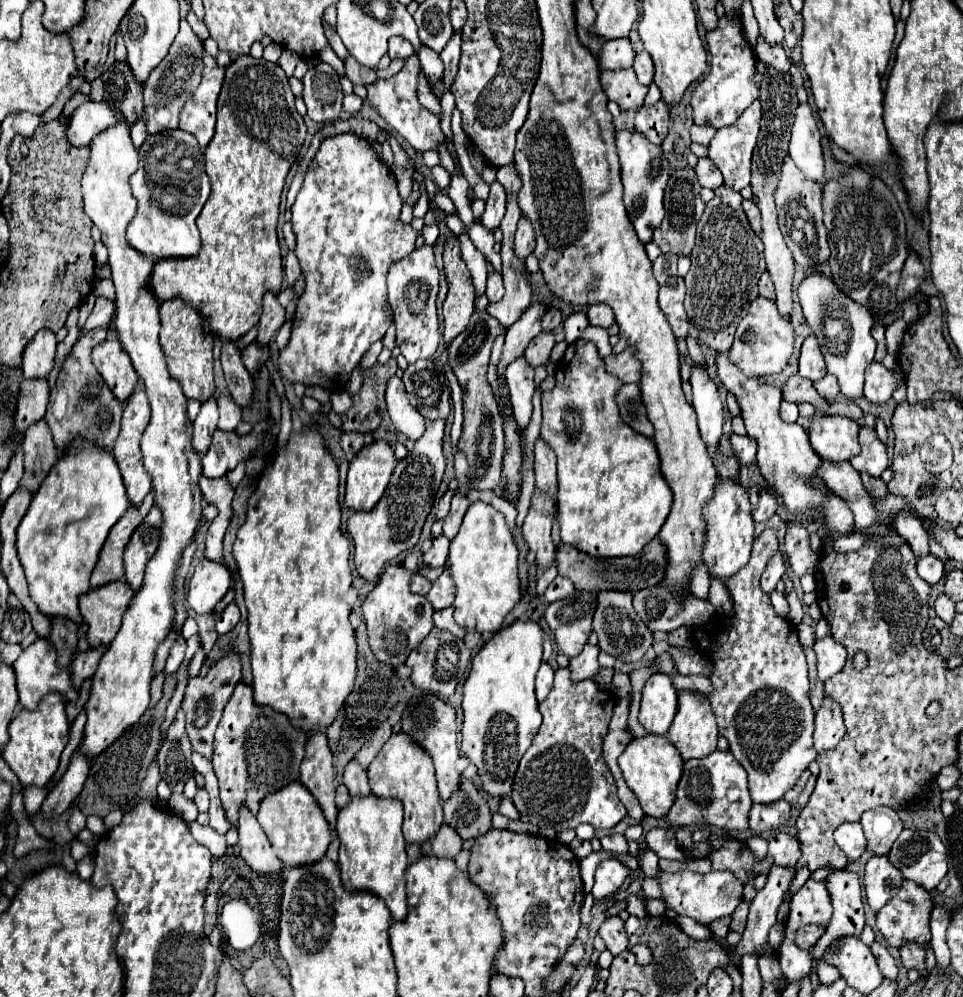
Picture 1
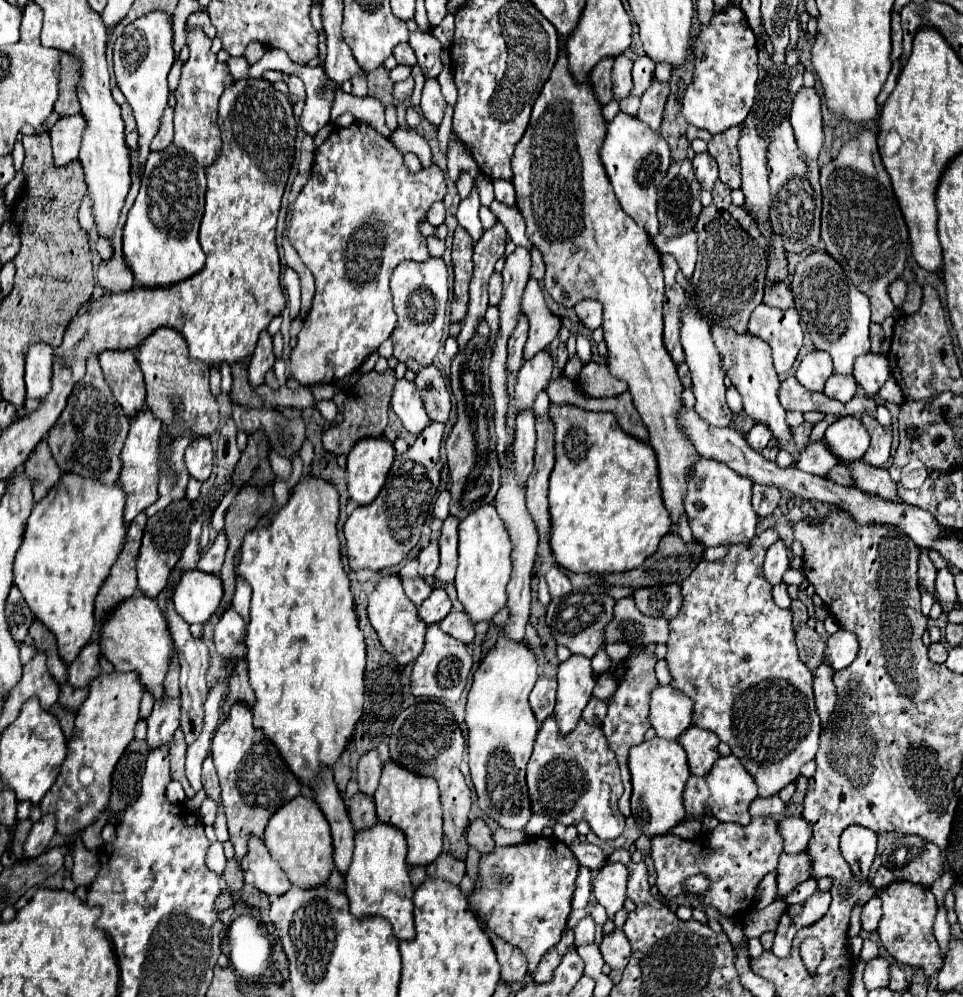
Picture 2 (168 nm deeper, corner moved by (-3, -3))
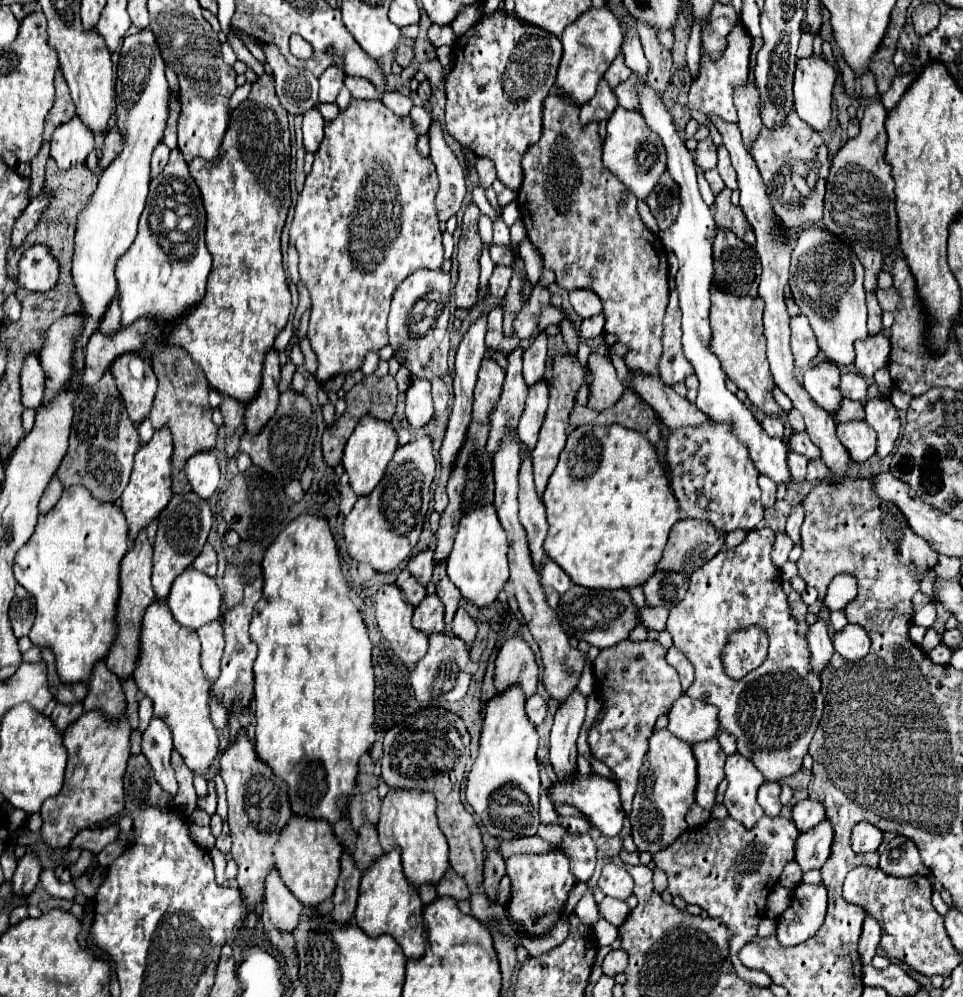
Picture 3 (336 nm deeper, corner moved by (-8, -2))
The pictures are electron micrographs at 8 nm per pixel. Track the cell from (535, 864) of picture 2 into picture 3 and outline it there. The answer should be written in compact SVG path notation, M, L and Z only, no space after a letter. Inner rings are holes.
M554 849L542 855L512 855L510 859L506 859L506 875L512 881L510 901L506 905L508 917L524 935L548 935L562 917L568 893L576 885L576 877L570 871L570 859L566 857L566 853L562 849Z

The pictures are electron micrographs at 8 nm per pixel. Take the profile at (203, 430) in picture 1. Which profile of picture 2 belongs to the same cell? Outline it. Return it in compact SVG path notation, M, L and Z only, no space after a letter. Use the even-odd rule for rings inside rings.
M209 438L193 440L185 450L185 464L189 474L199 480L201 484L211 476L213 472L213 444Z

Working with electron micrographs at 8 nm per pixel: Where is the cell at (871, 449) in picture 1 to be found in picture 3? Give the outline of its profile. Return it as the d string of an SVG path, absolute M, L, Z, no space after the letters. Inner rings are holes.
M870 399L866 403L866 421L878 433L876 457L888 457L900 435L900 417L896 407L884 399Z

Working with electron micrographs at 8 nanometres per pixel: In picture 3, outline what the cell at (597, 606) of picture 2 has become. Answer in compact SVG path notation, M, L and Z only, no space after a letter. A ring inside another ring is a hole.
M572 585L570 591L560 597L556 615L568 637L586 641L598 649L608 649L608 647L618 645L638 625L636 607L626 589L610 591L610 589L588 589L582 585Z

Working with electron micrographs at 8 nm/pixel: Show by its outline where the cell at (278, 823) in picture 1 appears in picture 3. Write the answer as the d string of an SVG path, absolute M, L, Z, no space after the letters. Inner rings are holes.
M292 815L274 845L276 869L280 871L284 885L300 899L302 905L312 907L332 897L340 873L340 855L342 845L338 843L330 823L326 819L308 819L300 815Z

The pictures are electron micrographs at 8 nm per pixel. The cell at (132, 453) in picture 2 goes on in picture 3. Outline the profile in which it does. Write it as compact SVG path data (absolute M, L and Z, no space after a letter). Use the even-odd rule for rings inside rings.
M162 427L154 433L154 437L148 443L142 443L140 449L136 451L136 461L134 461L134 469L130 475L130 483L122 493L122 513L130 525L128 535L130 539L134 539L138 535L138 531L142 527L146 527L150 523L150 519L158 517L158 513L164 509L164 505L168 505L170 497L172 497L172 437L168 427Z

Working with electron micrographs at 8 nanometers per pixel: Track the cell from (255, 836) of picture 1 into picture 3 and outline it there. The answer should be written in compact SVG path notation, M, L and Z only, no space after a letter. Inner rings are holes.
M272 869L266 877L266 915L270 923L280 931L292 931L298 923L302 903L288 891L282 883L282 877L276 869Z

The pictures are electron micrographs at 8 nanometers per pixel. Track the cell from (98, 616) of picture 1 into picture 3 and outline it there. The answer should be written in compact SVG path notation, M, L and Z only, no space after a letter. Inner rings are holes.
M156 599L144 613L134 681L138 689L152 699L154 715L170 725L174 749L182 755L184 763L194 773L206 773L218 755L218 733L210 721L208 711L210 683L206 681L200 667L200 641L196 631L180 627L180 623L176 623L168 611L166 601Z

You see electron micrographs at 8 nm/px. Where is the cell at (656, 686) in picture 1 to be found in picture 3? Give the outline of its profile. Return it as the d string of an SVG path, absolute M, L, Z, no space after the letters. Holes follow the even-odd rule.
M684 693L668 711L668 731L690 745L706 741L718 731L718 711L716 707Z

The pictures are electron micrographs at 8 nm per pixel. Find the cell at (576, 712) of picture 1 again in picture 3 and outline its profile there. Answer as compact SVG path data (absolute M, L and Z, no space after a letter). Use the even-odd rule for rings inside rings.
M572 773L570 777L566 777L564 781L556 781L546 789L548 801L552 801L554 805L572 805L578 811L586 813L592 819L592 825L596 825L606 837L616 837L622 831L622 823L624 823L624 811L622 811L622 803L620 803L620 793L618 793L618 783L614 779L602 777L598 773L590 773L590 775L580 775L580 773Z

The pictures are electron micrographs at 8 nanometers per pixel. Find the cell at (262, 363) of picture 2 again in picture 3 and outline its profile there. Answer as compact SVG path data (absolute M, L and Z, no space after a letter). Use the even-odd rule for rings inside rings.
M272 349L264 357L264 371L262 371L262 385L256 397L246 405L246 431L252 435L268 423L278 407L278 379L280 379L280 363L278 353Z

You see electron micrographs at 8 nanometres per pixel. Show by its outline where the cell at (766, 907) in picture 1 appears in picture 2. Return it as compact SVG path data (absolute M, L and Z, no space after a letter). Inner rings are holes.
M807 852L801 854L781 854L779 866L777 866L777 888L779 898L785 894L791 894L793 888L805 880L811 878L811 858Z

